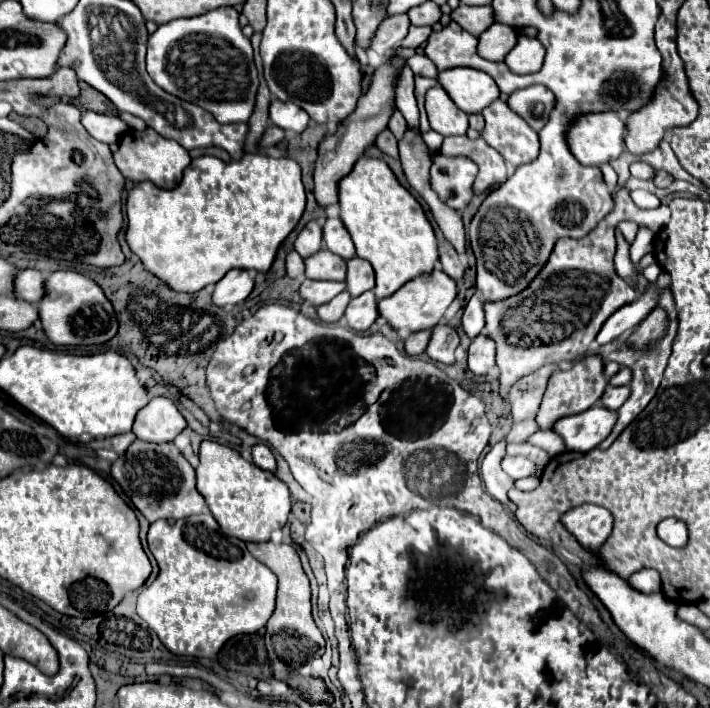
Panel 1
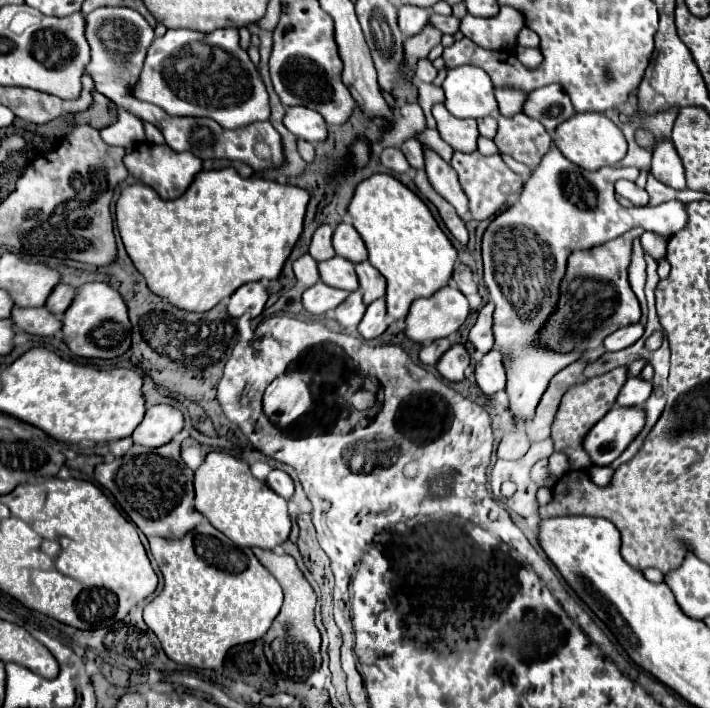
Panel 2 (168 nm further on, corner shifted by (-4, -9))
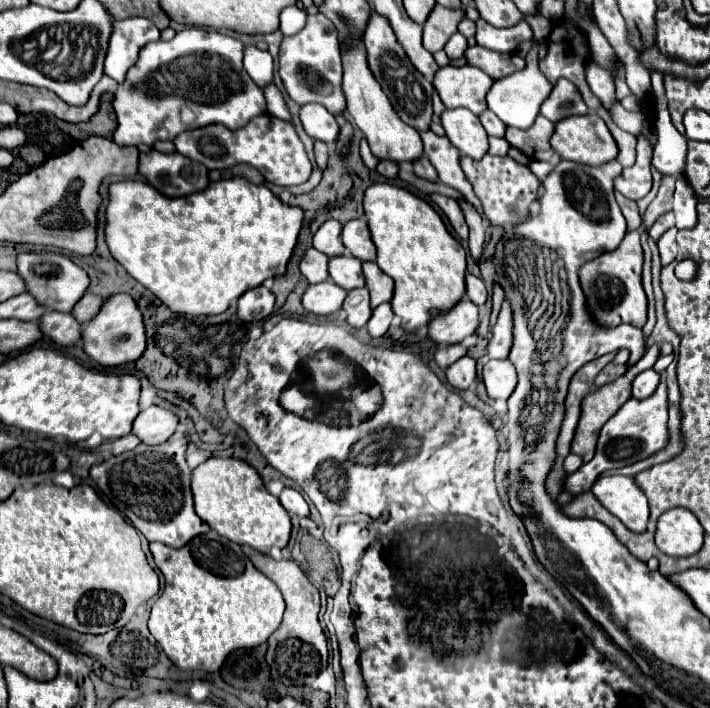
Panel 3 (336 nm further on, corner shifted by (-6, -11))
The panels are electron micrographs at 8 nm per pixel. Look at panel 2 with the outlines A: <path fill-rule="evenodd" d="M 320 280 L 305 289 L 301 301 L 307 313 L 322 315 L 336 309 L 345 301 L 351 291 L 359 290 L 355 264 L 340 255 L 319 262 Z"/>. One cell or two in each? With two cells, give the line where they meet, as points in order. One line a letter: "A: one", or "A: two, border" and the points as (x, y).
A: two, border (320, 280), (331, 286), (342, 288), (348, 294)

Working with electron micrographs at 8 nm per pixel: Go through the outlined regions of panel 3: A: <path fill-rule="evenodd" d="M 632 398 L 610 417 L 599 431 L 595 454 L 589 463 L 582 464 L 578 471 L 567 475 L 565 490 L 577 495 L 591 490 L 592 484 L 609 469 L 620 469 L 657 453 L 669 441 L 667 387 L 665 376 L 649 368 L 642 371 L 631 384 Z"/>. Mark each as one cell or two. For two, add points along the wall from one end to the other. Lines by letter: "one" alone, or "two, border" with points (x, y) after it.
A: two, border (662, 375), (656, 390), (648, 397), (632, 398)

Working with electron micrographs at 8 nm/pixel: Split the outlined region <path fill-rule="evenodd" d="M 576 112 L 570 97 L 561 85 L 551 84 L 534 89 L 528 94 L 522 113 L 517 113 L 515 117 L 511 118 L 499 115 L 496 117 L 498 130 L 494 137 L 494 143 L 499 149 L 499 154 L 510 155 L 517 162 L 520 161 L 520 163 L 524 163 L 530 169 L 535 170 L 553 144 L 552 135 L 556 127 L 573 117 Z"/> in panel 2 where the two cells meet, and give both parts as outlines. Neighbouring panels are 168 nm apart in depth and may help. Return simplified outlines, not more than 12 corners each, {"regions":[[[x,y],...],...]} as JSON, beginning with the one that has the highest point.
{"regions":[[[564,88],[529,92],[523,113],[551,135],[576,112]],[[497,116],[499,154],[535,170],[553,144],[540,121]]]}

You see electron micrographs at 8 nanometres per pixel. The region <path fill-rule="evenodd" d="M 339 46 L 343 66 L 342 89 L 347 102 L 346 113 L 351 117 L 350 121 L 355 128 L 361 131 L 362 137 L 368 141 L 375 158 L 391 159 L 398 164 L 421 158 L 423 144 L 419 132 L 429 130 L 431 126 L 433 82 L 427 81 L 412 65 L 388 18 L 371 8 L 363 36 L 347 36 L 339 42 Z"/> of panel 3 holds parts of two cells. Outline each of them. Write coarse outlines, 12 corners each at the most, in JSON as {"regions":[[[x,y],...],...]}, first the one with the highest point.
{"regions":[[[371,8],[368,66],[400,119],[433,117],[433,82],[412,65],[388,18]],[[362,37],[339,42],[346,113],[375,158],[423,155],[376,82]]]}

